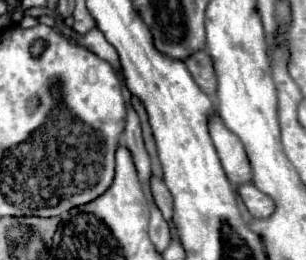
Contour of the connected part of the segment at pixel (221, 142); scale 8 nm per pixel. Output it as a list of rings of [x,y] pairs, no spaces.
[[[218,113],[208,119],[208,129],[230,183],[234,187],[248,183],[252,179],[252,173],[242,141],[232,131],[226,131],[226,127],[222,127],[222,119],[218,119]]]

